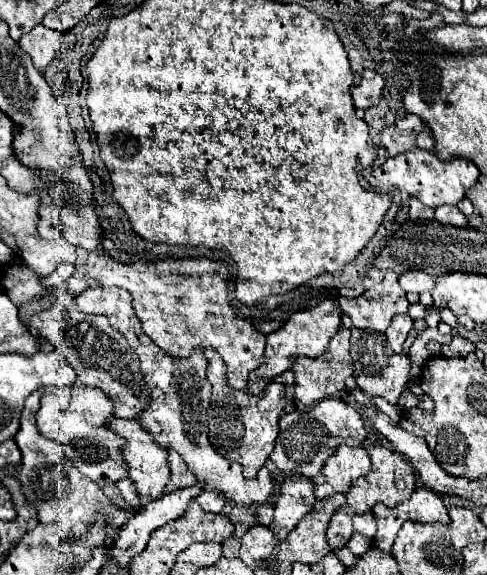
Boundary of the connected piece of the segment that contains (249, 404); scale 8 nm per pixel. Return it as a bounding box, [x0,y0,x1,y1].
[206,350,286,478]

